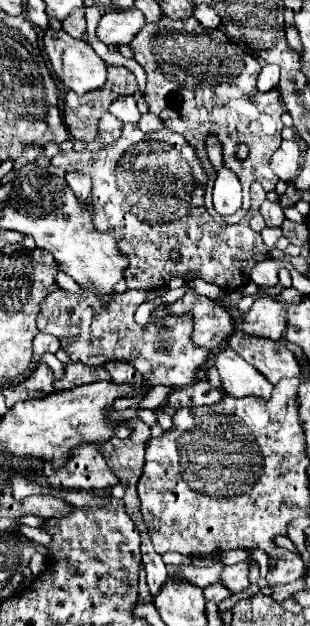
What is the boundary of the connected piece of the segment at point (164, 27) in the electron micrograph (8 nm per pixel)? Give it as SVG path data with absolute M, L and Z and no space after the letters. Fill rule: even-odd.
M193 16L191 18L183 18L183 20L173 20L173 18L161 18L159 22L153 24L145 24L141 28L141 32L133 38L131 48L135 50L135 60L145 68L147 72L147 90L145 90L145 100L149 106L149 112L159 116L163 120L163 126L179 132L185 136L185 140L197 150L205 174L209 178L207 182L207 192L213 188L213 180L215 180L215 170L207 160L207 152L205 152L205 138L209 134L217 136L223 144L223 160L225 166L231 168L241 186L243 186L243 206L241 210L237 210L231 216L221 216L217 214L217 210L213 208L213 204L209 200L205 200L205 208L207 212L223 224L237 224L241 222L241 218L247 214L249 210L249 186L251 182L261 182L263 188L267 192L275 190L275 184L279 182L279 178L271 172L269 168L269 156L273 156L273 152L279 148L281 144L281 114L283 114L283 104L281 104L280 93L273 89L269 92L259 92L257 90L257 76L261 72L261 62L253 56L249 56L247 52L243 52L237 44L229 42L229 38L225 36L223 30L209 30L203 28ZM239 142L245 142L251 150L251 156L245 162L239 162L235 158L235 148Z

